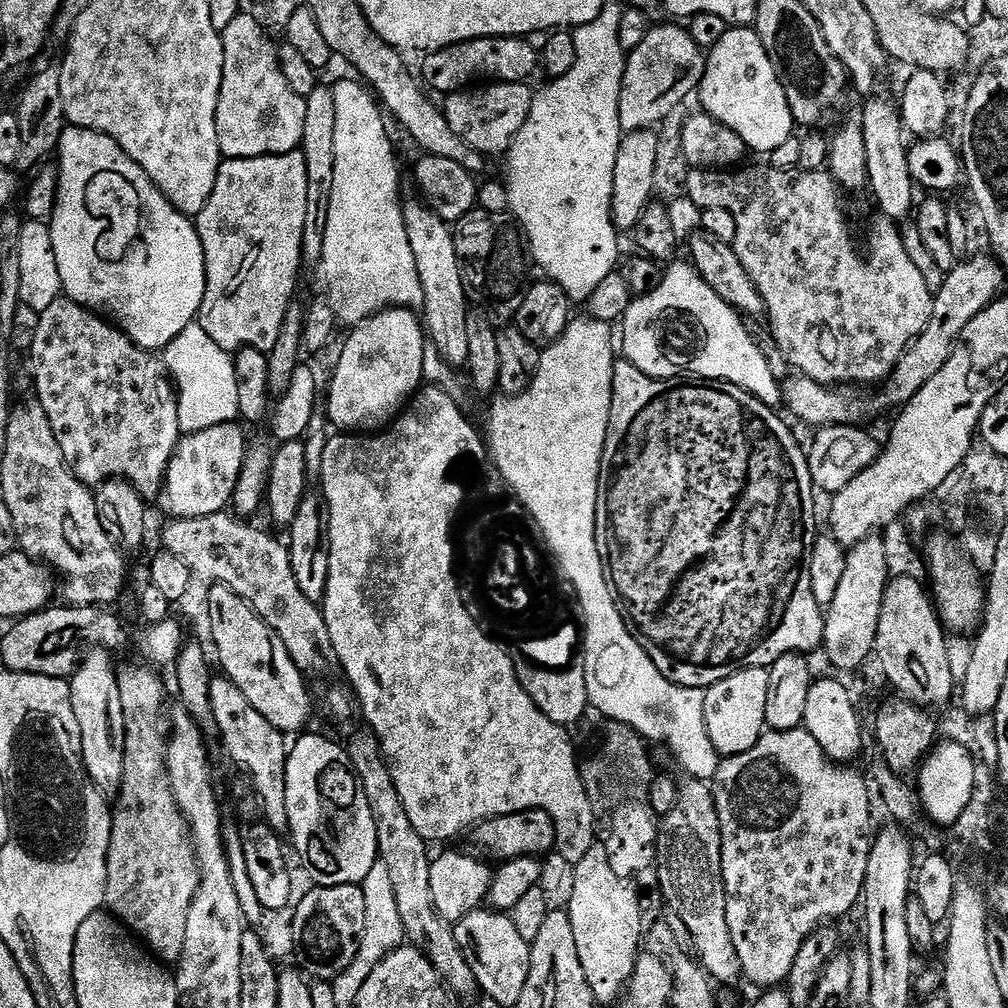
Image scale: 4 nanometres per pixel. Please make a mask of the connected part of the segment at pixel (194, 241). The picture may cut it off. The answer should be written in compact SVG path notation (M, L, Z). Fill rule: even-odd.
M65 127L60 138L59 154L60 185L58 186L56 205L52 211L50 227L52 241L54 242L54 262L58 262L58 278L60 279L63 295L74 301L75 304L82 305L90 312L110 318L111 323L129 336L139 348L146 348L153 354L159 353L167 348L170 342L174 342L174 338L178 338L178 334L182 334L182 330L186 330L186 326L193 323L200 314L202 298L206 290L206 266L204 265L202 242L196 233L195 223L189 217L183 216L160 193L158 186L154 186L154 182L142 170L142 166L134 163L104 132L92 132L88 128Z

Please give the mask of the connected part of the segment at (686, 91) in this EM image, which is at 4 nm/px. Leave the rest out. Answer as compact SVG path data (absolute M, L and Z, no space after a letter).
M668 22L661 28L649 27L636 49L627 53L624 61L622 90L618 98L620 131L646 132L661 125L670 110L699 89L704 77L705 49L696 44L687 27Z

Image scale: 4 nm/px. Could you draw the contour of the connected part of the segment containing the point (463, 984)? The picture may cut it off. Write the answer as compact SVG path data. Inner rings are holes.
M363 731L346 744L346 751L352 759L352 769L356 772L356 779L360 781L360 788L366 794L366 802L370 802L370 810L374 814L380 851L378 860L390 873L390 883L394 886L394 899L398 902L398 915L402 918L407 943L432 963L440 976L440 983L457 1001L472 1000L481 995L478 978L474 978L474 970L470 970L462 954L453 921L447 920L437 911L436 904L432 901L429 845L418 834L418 830L414 830L410 818L406 818L406 810L394 786L394 778L383 752L380 751L380 741L371 731Z

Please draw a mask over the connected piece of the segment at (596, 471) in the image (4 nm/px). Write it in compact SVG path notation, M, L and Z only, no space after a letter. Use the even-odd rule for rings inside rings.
M569 319L566 330L553 344L547 345L540 353L540 365L525 392L516 396L497 395L492 409L488 412L488 432L486 428L487 451L492 462L500 471L501 478L517 491L525 508L532 508L536 519L544 525L548 540L555 549L556 563L567 569L568 579L583 597L588 614L588 661L586 663L586 690L588 703L597 708L605 721L630 726L653 745L665 744L672 756L688 771L693 780L711 782L715 778L722 758L710 742L704 717L703 688L683 688L670 682L650 662L646 650L634 642L626 630L624 619L610 594L602 558L598 554L596 541L596 507L598 506L598 486L600 485L600 459L606 446L606 434L610 426L610 406L614 390L614 366L618 352L612 349L612 324L601 320Z

